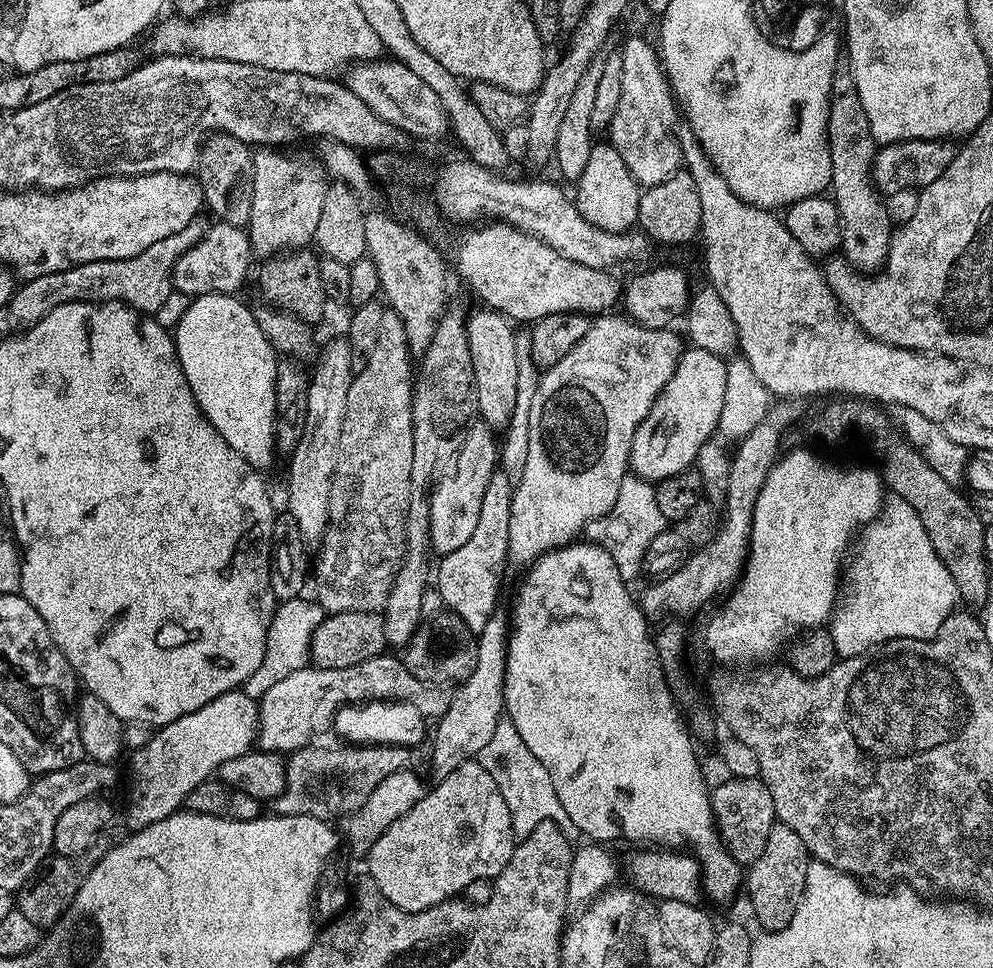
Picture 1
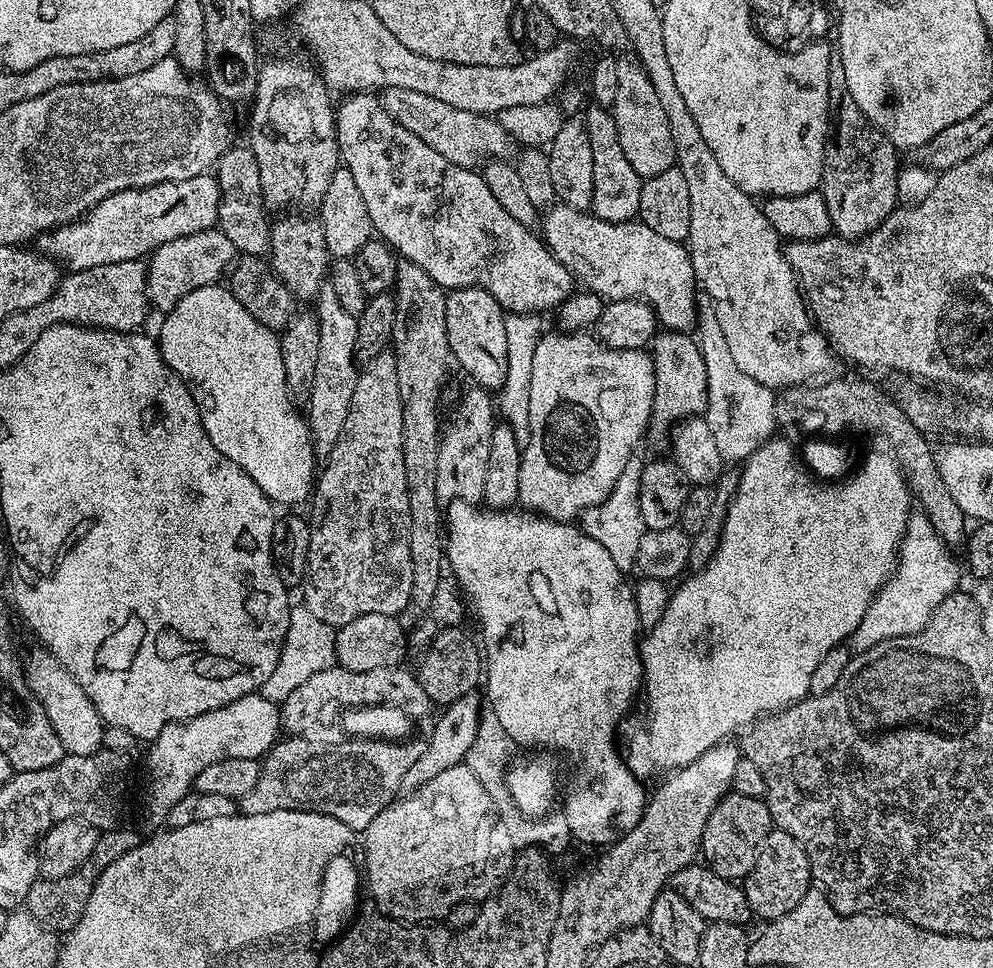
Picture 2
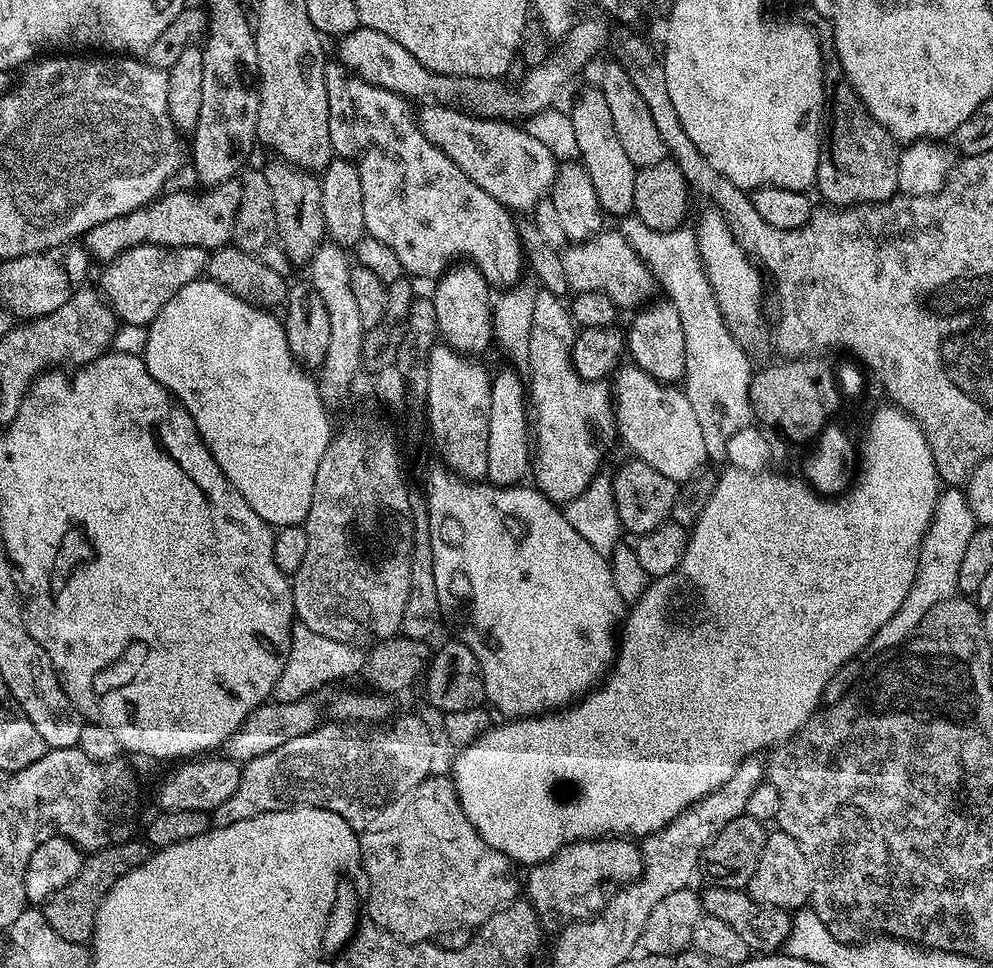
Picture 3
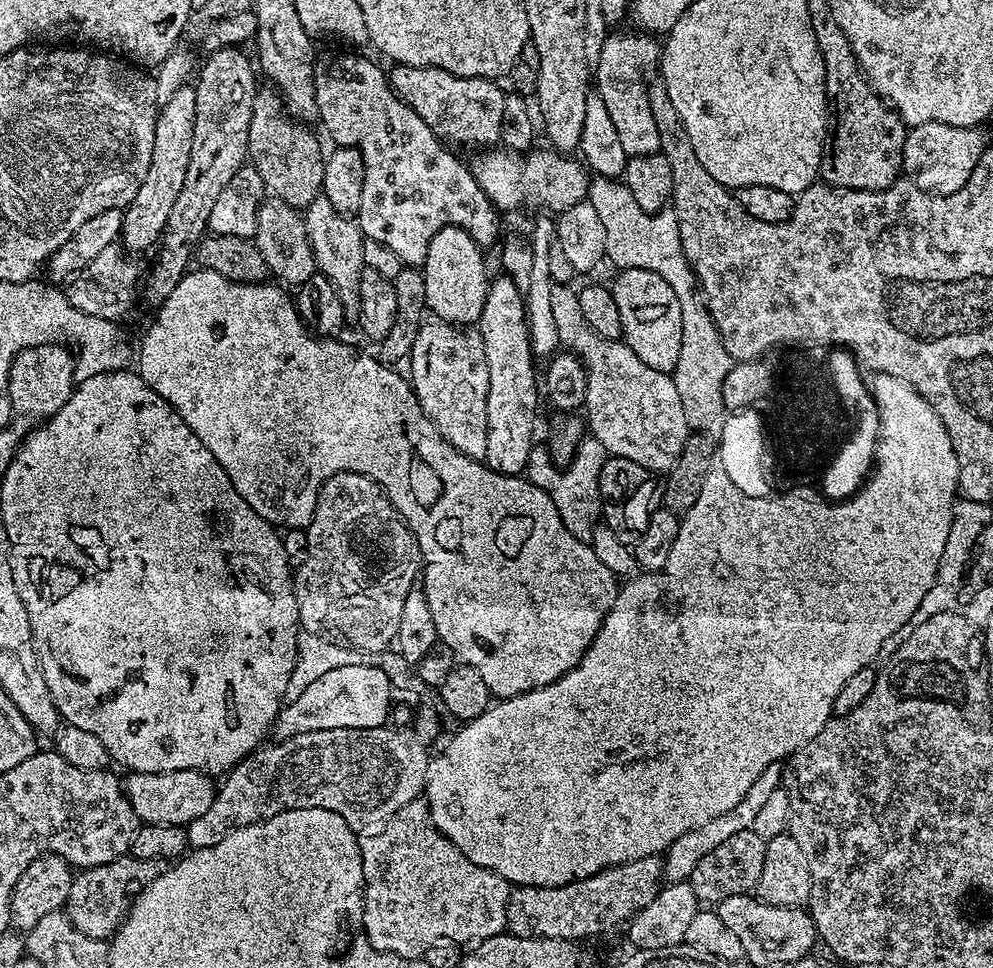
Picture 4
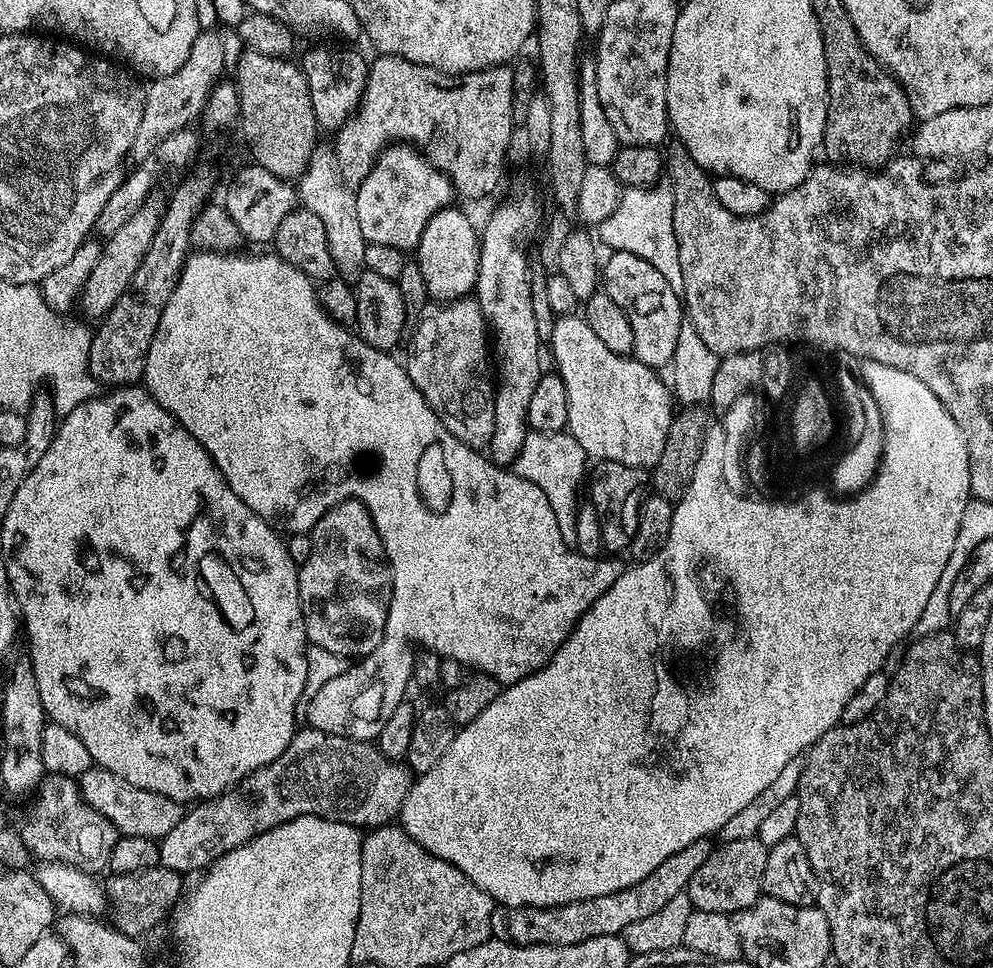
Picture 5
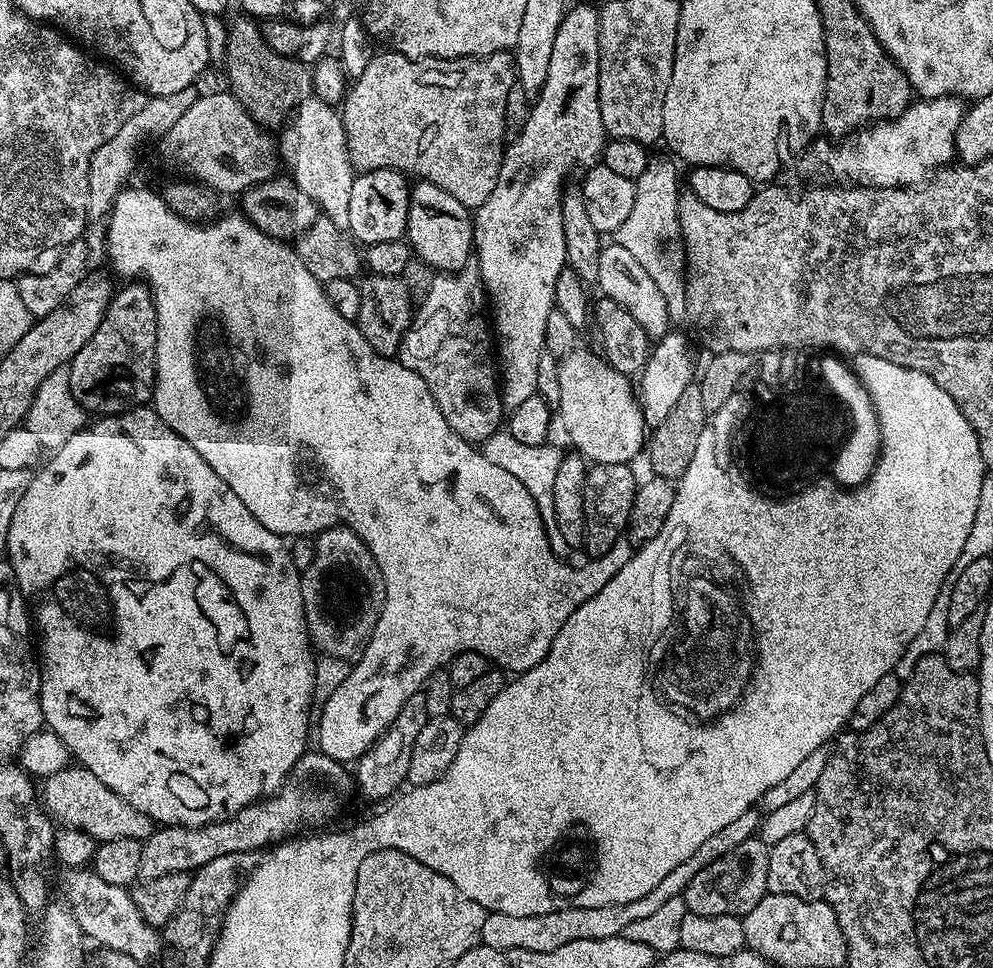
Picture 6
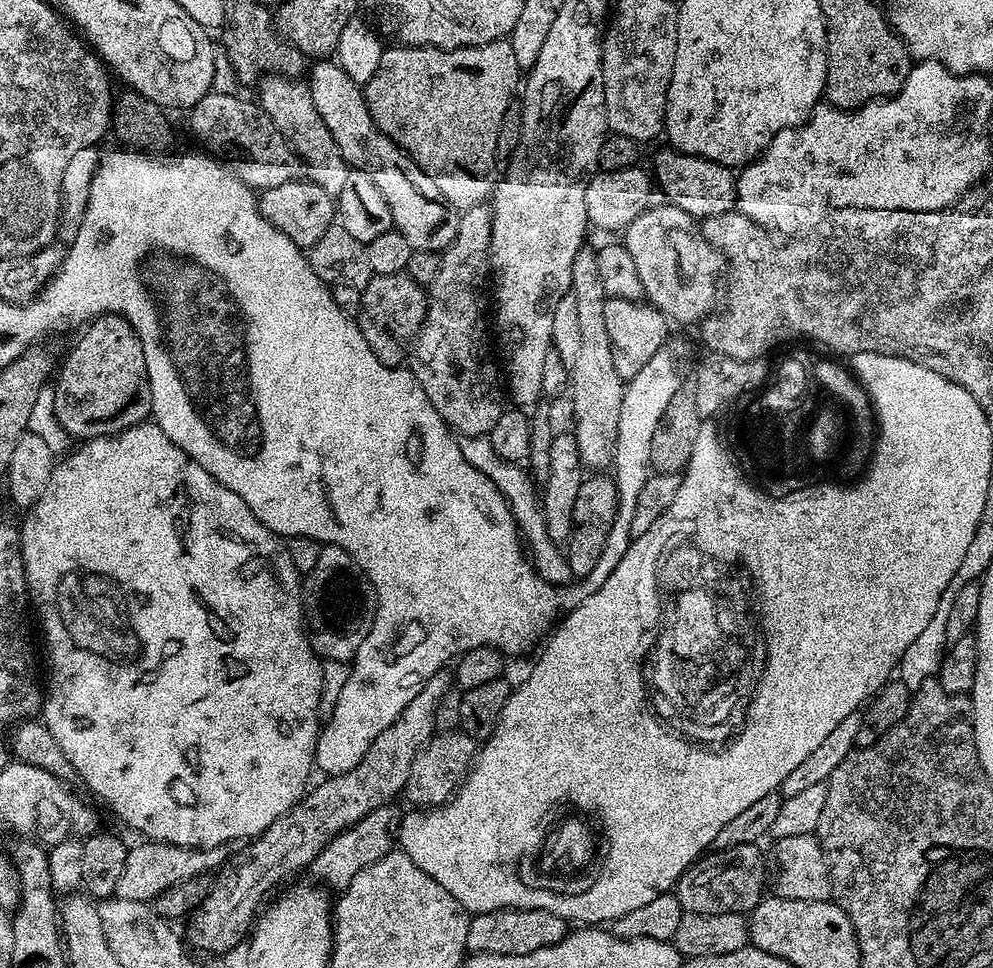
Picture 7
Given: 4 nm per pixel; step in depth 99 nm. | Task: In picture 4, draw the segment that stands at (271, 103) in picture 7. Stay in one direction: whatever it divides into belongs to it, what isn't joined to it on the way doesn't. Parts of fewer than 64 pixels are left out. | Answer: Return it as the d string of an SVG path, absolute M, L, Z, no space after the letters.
M323 194L310 202L303 217L310 238L312 256L316 260L319 275L326 276L334 286L334 290L344 307L345 321L359 321L358 282L362 278L362 270L364 269L364 242L366 239L364 233L360 231L359 223L353 217L341 216L340 212L334 210L334 206Z

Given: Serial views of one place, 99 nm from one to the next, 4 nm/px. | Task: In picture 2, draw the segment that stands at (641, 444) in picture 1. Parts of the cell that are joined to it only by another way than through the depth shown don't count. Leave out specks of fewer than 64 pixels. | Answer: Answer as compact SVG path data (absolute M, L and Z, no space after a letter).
M661 331L650 345L652 365L656 370L656 393L652 403L651 435L660 436L677 422L699 417L708 407L708 367L699 343L691 335Z

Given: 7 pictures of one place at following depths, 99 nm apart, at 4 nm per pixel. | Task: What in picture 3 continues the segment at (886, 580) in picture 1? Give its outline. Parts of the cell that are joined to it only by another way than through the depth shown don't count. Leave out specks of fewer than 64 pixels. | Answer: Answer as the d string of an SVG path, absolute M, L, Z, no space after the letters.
M945 487L940 493L936 513L932 515L928 533L925 534L924 544L920 548L920 569L916 571L914 586L906 602L902 602L898 614L894 614L894 618L890 618L890 622L886 622L886 626L882 626L878 634L874 634L867 646L869 653L885 652L911 640L928 611L956 592L958 565L962 563L962 554L966 554L966 542L974 538L977 527L976 516L970 510L967 495L959 487Z

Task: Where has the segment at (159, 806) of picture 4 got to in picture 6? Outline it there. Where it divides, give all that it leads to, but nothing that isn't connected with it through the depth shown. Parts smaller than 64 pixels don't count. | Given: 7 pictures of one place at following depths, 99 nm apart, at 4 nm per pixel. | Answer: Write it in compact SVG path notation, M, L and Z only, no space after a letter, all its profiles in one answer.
M69 766L63 768L58 774L47 777L43 784L42 803L45 812L52 817L53 821L90 834L97 842L114 838L134 838L143 842L154 831L154 821L150 817L142 814L142 810L134 810L134 806L130 806L126 798L114 794L110 786L98 782L98 778L90 774L90 770Z

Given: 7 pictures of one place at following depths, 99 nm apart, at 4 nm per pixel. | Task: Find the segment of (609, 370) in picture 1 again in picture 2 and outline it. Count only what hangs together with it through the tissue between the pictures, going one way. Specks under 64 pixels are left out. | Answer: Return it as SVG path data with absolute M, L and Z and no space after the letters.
M548 330L543 333L534 353L534 370L531 371L530 389L530 440L529 444L522 448L522 471L518 477L518 494L520 495L519 503L527 511L538 516L546 516L549 520L572 522L587 508L604 503L606 497L614 490L622 470L626 470L626 462L633 459L635 452L632 451L639 446L644 432L646 436L649 431L652 422L652 403L656 393L656 370L652 365L652 357L647 351L638 348L634 350L608 348L592 334L555 331Z

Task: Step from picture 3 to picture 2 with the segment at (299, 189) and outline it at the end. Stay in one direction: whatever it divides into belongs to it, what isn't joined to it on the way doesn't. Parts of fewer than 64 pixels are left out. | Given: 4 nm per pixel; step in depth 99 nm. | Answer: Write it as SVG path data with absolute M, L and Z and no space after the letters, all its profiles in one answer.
M284 214L280 221L272 224L272 246L270 263L274 274L290 290L297 301L315 301L320 289L325 287L330 257L326 250L326 234L322 234L319 219L308 214Z

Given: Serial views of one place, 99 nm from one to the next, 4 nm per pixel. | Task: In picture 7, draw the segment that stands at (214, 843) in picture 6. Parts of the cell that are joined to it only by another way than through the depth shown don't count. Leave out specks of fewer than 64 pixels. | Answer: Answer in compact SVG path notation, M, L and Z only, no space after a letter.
M160 840L132 844L128 849L126 866L122 870L122 878L118 878L116 896L121 900L155 901L163 892L170 890L183 880L195 876L202 876L219 869L229 859L230 852L227 847L218 848L183 848L173 844L163 844Z

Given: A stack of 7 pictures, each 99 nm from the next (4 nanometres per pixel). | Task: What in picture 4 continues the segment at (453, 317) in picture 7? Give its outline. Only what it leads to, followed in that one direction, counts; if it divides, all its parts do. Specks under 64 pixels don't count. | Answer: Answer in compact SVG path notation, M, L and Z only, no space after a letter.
M425 322L414 338L411 364L410 383L438 434L442 434L454 450L483 460L488 433L486 394L490 394L490 366L486 366L486 346L482 346L479 331L472 326Z

